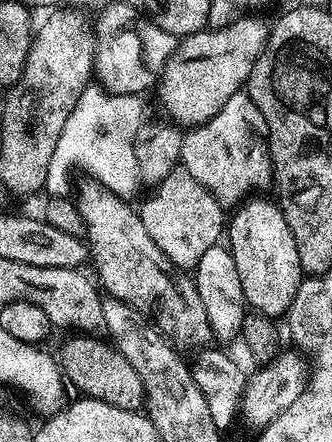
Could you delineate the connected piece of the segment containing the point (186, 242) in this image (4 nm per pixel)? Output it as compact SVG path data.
M181 166L156 185L150 194L152 196L137 208L141 222L145 222L145 230L149 230L149 238L161 246L161 254L165 254L165 258L169 258L169 262L173 262L176 268L194 270L197 262L201 262L201 254L220 243L224 235L224 205Z

